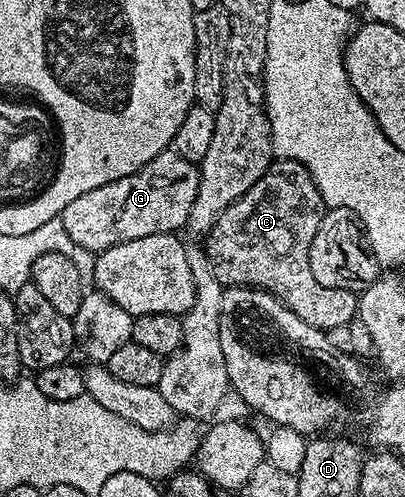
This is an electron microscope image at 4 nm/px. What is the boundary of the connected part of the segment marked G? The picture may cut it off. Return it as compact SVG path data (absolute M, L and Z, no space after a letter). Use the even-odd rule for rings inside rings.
M174 149L162 150L136 174L101 184L101 188L77 196L73 204L66 206L61 215L66 241L83 250L98 252L125 244L125 240L182 231L187 225L189 208L193 208L193 200L197 200L198 187L198 165L185 160L185 156L175 153Z

